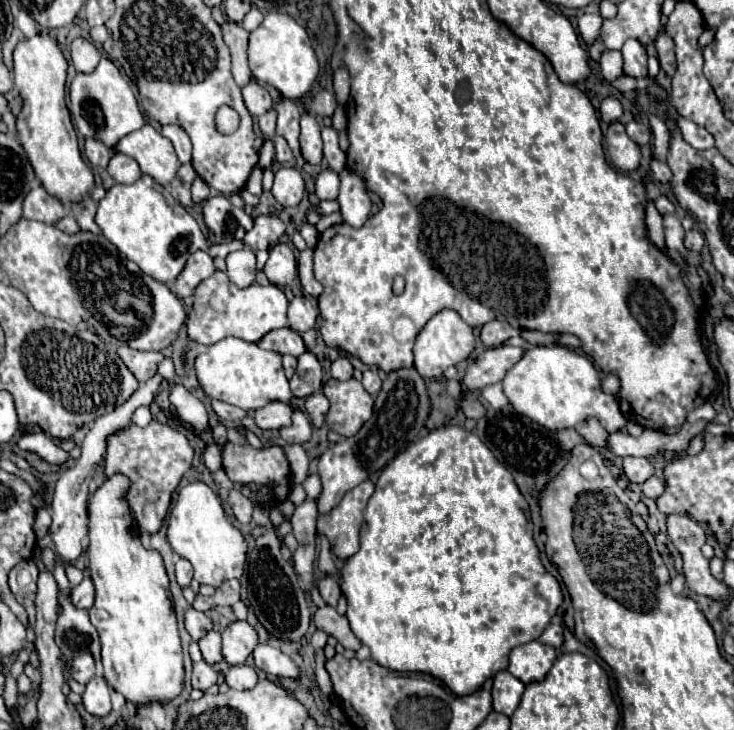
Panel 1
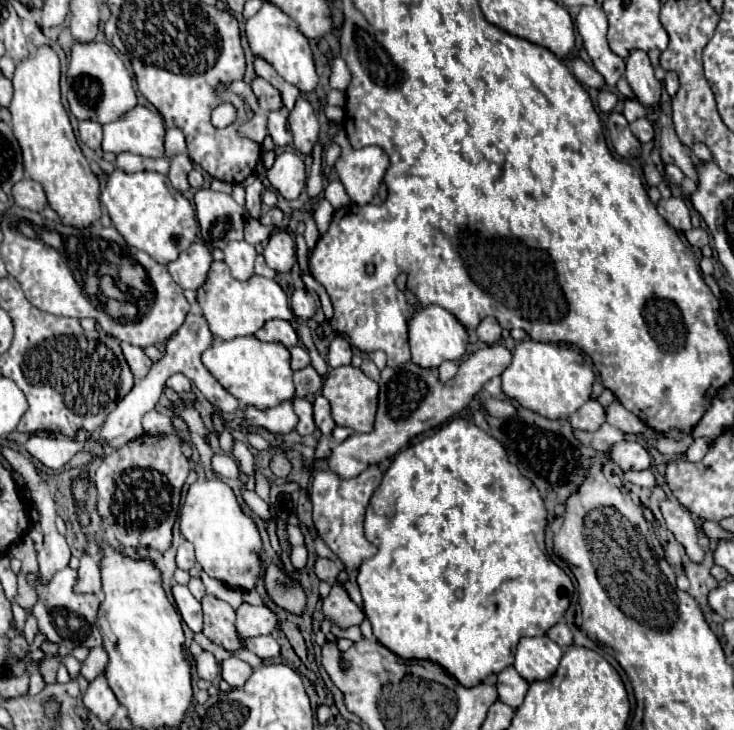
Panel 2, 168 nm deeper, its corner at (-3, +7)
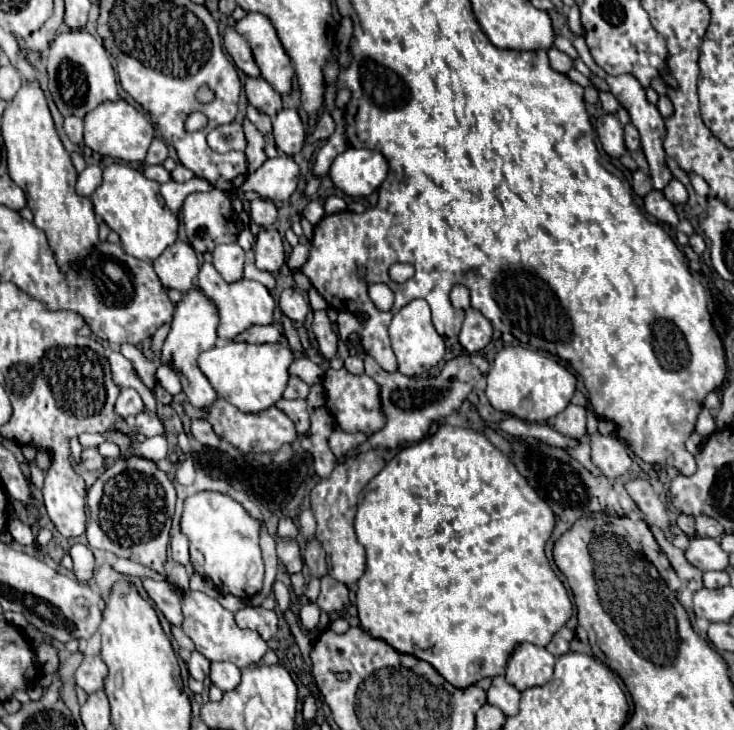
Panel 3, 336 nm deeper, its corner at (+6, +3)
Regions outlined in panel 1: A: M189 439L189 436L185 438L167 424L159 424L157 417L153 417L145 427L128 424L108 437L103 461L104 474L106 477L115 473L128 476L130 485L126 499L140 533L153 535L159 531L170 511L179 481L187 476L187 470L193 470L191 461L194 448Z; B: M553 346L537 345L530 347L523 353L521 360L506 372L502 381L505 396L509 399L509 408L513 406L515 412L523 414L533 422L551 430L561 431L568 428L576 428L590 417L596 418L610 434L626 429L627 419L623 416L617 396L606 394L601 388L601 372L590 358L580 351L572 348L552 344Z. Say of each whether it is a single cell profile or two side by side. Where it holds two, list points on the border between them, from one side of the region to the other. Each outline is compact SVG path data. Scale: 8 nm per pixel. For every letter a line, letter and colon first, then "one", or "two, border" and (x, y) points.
A: one
B: one

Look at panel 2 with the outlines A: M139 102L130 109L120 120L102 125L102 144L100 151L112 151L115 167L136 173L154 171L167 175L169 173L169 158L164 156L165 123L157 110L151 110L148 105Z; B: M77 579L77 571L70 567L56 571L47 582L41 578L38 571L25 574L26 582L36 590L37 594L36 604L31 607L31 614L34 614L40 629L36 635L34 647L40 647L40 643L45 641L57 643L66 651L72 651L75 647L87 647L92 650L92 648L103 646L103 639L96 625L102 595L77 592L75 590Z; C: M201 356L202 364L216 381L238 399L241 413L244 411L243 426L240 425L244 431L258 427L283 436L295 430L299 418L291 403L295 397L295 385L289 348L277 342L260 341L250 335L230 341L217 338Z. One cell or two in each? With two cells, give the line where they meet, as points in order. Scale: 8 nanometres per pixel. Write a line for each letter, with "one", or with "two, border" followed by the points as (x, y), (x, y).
A: two, border (113, 155), (128, 151), (150, 157), (164, 156)
B: one
C: two, border (290, 400), (283, 400), (270, 408), (264, 409), (251, 405), (242, 407)

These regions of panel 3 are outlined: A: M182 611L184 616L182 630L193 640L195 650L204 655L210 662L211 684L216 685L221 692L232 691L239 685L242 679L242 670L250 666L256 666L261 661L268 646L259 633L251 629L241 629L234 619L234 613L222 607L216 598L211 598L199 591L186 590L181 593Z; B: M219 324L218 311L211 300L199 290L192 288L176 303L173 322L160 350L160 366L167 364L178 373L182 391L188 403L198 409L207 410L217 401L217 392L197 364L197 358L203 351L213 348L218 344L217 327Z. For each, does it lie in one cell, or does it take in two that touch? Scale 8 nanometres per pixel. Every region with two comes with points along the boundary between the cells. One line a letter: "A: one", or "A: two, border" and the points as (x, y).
A: two, border (210, 662), (229, 661), (241, 670)
B: one

